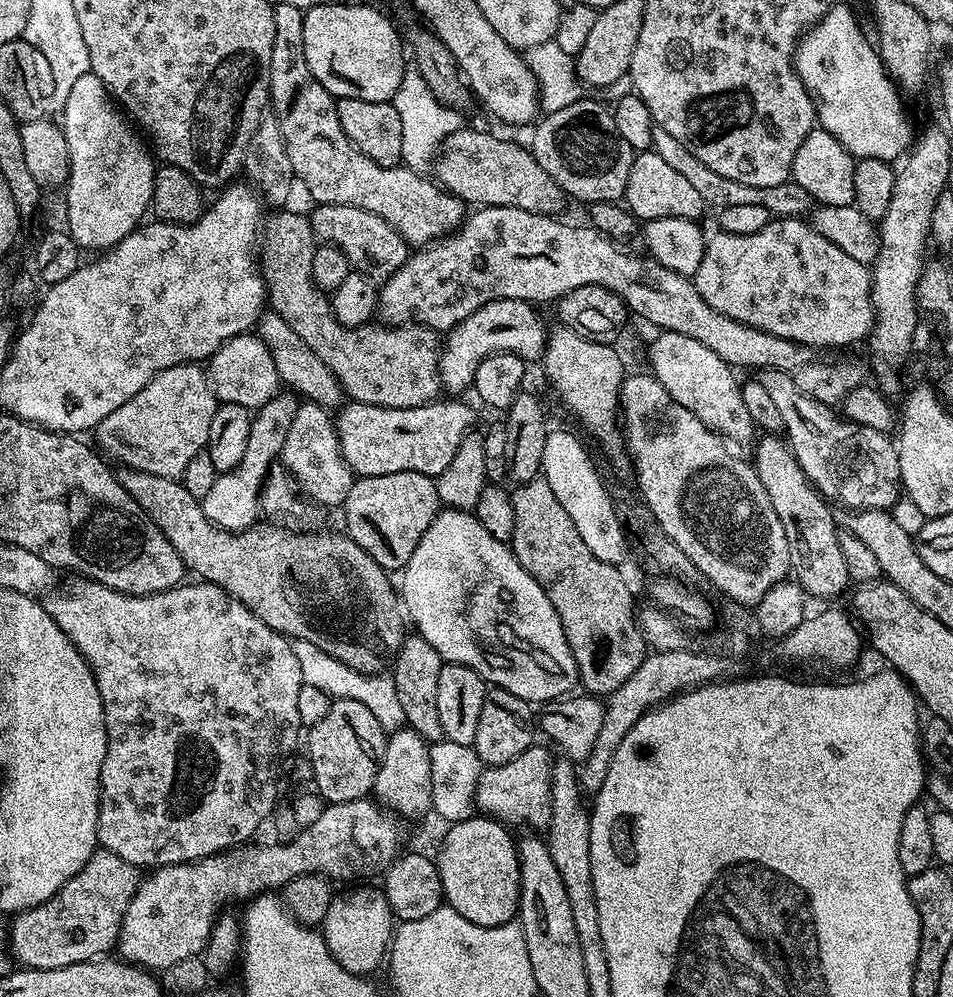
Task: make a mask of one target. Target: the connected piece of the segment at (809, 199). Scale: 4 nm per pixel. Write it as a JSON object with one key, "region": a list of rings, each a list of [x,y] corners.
{"region":[[[653,127],[652,148],[678,174],[684,175],[685,179],[689,180],[694,190],[702,195],[705,205],[709,207],[714,206],[715,209],[719,210],[726,206],[763,206],[769,214],[778,218],[802,218],[809,215],[816,206],[813,196],[793,180],[778,183],[777,186],[756,187],[747,186],[746,183],[742,182],[735,182],[732,178],[725,178],[715,173],[704,162],[698,161],[698,158],[695,158],[694,154],[689,152],[686,146],[679,142],[678,138],[674,138],[672,134],[667,133],[666,129],[662,127]]]}

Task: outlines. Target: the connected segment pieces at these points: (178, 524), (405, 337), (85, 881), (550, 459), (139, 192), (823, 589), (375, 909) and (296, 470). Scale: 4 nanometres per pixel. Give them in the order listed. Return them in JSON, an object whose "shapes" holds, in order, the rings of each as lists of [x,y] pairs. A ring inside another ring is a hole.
{"shapes":[[[[126,467],[119,469],[118,479],[126,494],[138,502],[141,513],[158,526],[170,546],[178,550],[178,558],[182,558],[185,569],[192,571],[193,568],[201,581],[216,584],[234,599],[241,600],[275,632],[281,632],[292,640],[314,642],[314,646],[359,672],[379,673],[384,659],[399,652],[406,635],[406,616],[397,589],[388,581],[389,573],[385,568],[378,566],[378,562],[374,562],[374,558],[370,558],[370,554],[366,554],[366,550],[362,550],[362,546],[343,531],[303,532],[276,522],[257,522],[244,532],[228,532],[206,518],[200,500],[192,497],[180,485],[179,479]]],[[[283,210],[272,213],[273,216],[269,220],[267,217],[266,220],[262,251],[258,256],[258,267],[264,277],[267,307],[277,312],[290,326],[290,330],[294,330],[294,334],[298,334],[298,338],[302,338],[302,342],[306,342],[306,346],[310,346],[310,350],[314,350],[314,354],[318,354],[318,358],[322,358],[322,362],[330,366],[330,370],[344,387],[345,397],[349,401],[383,408],[423,408],[424,405],[433,403],[442,392],[441,333],[421,324],[385,326],[380,322],[369,322],[351,328],[338,322],[331,307],[326,303],[325,289],[319,288],[312,277],[312,255],[316,253],[318,237],[312,228],[311,219],[302,213]]],[[[97,847],[86,866],[46,902],[15,913],[8,930],[10,955],[19,967],[54,970],[103,957],[117,947],[122,918],[130,898],[140,889],[139,867]]],[[[549,431],[546,446],[543,447],[541,468],[543,480],[554,490],[554,498],[562,502],[566,514],[574,521],[578,534],[582,534],[582,542],[594,558],[607,564],[623,565],[628,556],[629,533],[626,531],[621,513],[612,505],[612,496],[596,469],[590,453],[584,444],[572,432]]],[[[92,71],[82,74],[78,82],[71,87],[62,117],[64,117],[62,127],[68,147],[68,182],[63,189],[64,212],[68,215],[66,230],[81,250],[93,248],[93,253],[100,254],[122,242],[122,238],[126,238],[126,234],[130,234],[135,228],[141,227],[145,219],[143,216],[149,215],[152,188],[157,182],[157,165],[152,164],[154,156],[149,145],[139,135],[136,137],[132,133],[133,125],[108,93],[108,87]]],[[[764,434],[755,444],[754,467],[762,482],[762,490],[766,490],[774,506],[774,514],[778,514],[782,530],[786,530],[791,575],[809,597],[828,600],[824,602],[835,601],[832,600],[835,596],[849,591],[850,581],[846,574],[846,561],[842,558],[842,546],[838,546],[838,525],[829,501],[806,478],[798,458],[783,435]]],[[[362,884],[342,894],[337,893],[320,926],[327,948],[343,969],[356,975],[371,975],[385,961],[395,929],[395,917],[383,889]]],[[[311,402],[301,403],[294,414],[294,422],[290,422],[286,430],[282,464],[309,501],[336,509],[346,502],[354,473],[340,449],[336,437],[336,421],[329,409]]]]}

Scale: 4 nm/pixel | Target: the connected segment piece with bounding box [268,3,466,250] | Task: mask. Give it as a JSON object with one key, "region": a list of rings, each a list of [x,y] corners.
{"region":[[[277,3],[274,7],[274,51],[270,54],[270,108],[280,122],[282,138],[285,139],[286,152],[290,156],[290,164],[296,178],[306,182],[307,189],[313,195],[316,204],[345,204],[366,210],[370,214],[378,214],[413,249],[419,250],[441,238],[448,238],[459,229],[466,219],[464,201],[450,192],[445,192],[435,179],[421,174],[412,168],[397,166],[387,168],[378,166],[376,160],[371,160],[362,150],[358,150],[346,138],[342,130],[342,122],[338,122],[336,100],[324,89],[322,82],[310,74],[310,66],[306,62],[306,46],[302,38],[304,29],[305,9],[298,6],[282,6]]]}

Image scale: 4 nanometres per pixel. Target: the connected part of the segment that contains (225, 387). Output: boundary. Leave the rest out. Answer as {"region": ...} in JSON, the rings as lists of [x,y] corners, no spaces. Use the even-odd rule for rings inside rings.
{"region":[[[255,334],[230,338],[215,354],[208,357],[206,371],[212,393],[220,404],[237,404],[255,410],[261,408],[267,400],[273,400],[282,388],[270,350],[266,342],[262,342]]]}

